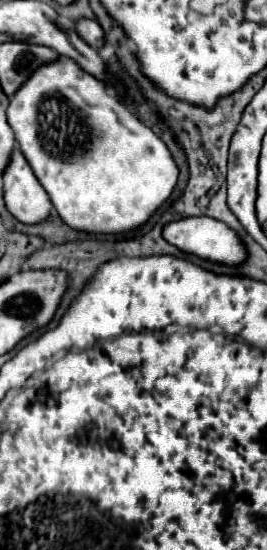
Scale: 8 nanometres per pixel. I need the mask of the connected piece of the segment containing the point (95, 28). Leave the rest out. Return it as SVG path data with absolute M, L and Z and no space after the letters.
M81 18L81 20L77 20L75 30L77 30L77 34L79 34L89 46L93 46L93 48L97 48L97 50L101 50L101 48L105 46L105 34L103 34L103 28L101 28L99 22Z

